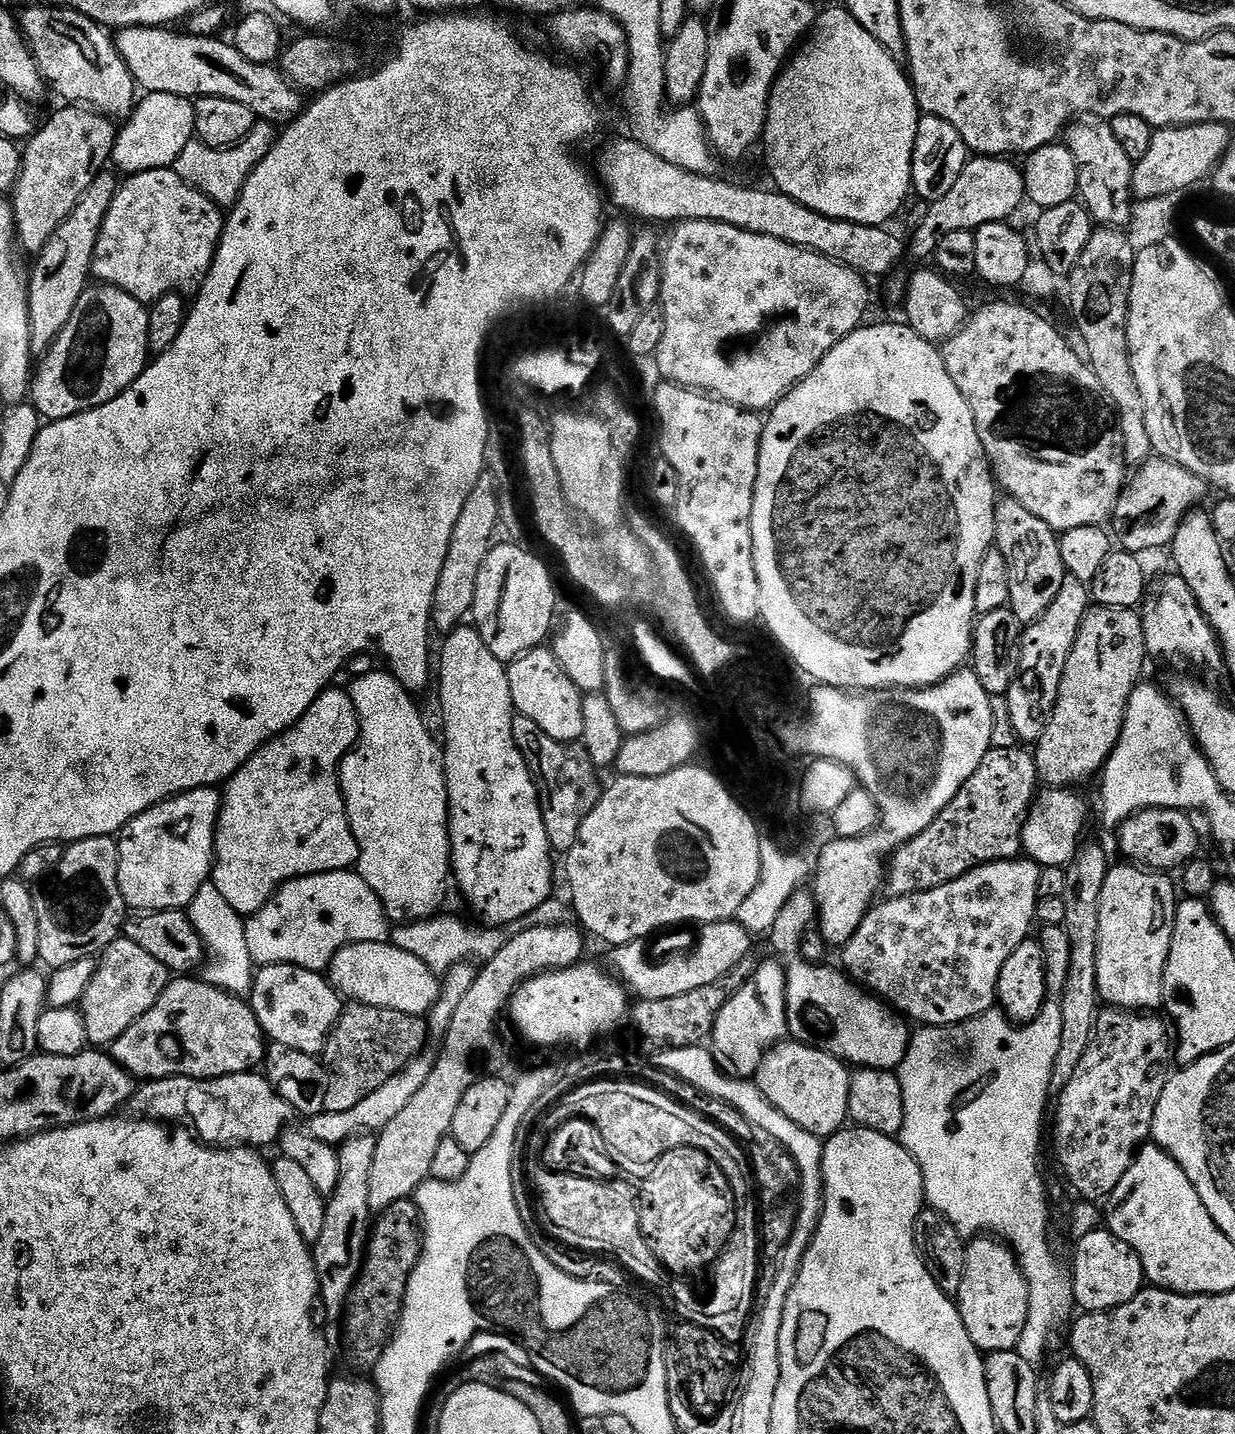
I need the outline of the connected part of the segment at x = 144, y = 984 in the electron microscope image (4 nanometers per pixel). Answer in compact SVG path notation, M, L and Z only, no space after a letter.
M126 939L115 940L109 948L104 949L98 957L96 973L90 978L85 994L78 1007L86 1022L88 1043L92 1046L111 1046L115 1040L122 1038L154 1002L166 990L170 973L166 966L158 962L142 946Z

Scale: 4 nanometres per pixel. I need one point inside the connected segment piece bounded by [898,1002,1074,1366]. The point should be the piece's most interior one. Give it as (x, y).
(974, 1094)

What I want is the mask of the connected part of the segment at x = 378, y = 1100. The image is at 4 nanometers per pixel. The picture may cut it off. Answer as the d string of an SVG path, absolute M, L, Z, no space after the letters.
M425 1050L419 1056L415 1056L402 1071L394 1074L394 1078L382 1082L382 1086L378 1086L374 1094L362 1098L358 1106L337 1112L323 1111L311 1117L306 1124L307 1131L311 1132L314 1138L333 1146L345 1144L347 1140L355 1136L380 1133L390 1122L394 1122L394 1118L398 1118L398 1114L402 1114L402 1110L406 1110L406 1106L410 1106L410 1098L414 1098L414 1094L418 1094L418 1090L426 1086L426 1078L430 1078L432 1067L437 1061L437 1057L431 1056L430 1052Z

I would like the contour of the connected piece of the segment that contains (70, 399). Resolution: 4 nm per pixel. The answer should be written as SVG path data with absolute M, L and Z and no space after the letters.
M99 282L93 283L84 289L82 298L78 298L78 306L74 306L74 314L70 317L70 322L66 322L66 326L62 330L62 334L58 334L58 338L50 346L50 350L39 361L38 371L35 373L34 379L30 385L30 403L40 411L41 417L45 421L65 420L71 416L77 416L83 412L90 412L92 409L102 406L106 402L110 402L114 398L118 398L128 387L133 384L145 368L150 363L150 353L148 350L148 308L139 304L137 300L130 294L126 294L122 289L115 288L109 284Z

